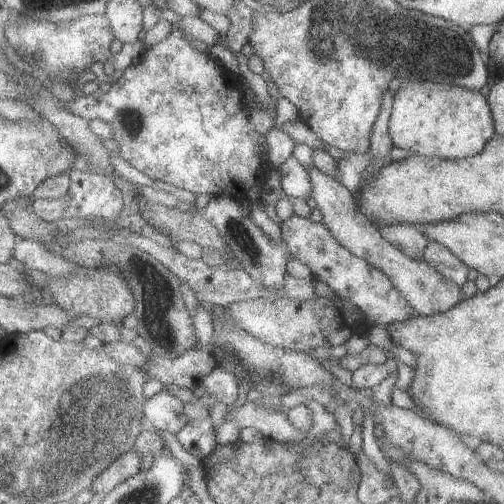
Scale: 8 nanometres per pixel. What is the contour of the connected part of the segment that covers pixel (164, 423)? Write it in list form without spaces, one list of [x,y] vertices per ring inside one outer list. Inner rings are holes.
[[[162,390],[145,402],[145,415],[160,432],[177,436],[187,425],[183,403],[183,398],[177,398],[173,392]]]

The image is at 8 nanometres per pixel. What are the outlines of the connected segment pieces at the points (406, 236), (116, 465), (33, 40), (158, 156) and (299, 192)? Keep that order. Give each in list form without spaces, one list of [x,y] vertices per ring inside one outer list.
[[[410,224],[377,225],[393,246],[399,247],[414,259],[425,259],[424,254],[430,238],[422,232],[420,226]]]
[[[135,449],[124,452],[113,464],[109,465],[109,468],[98,474],[89,490],[93,494],[109,494],[115,487],[119,487],[122,482],[139,474],[141,466],[143,466],[143,460]]]
[[[106,14],[85,15],[77,20],[69,19],[63,22],[33,19],[21,15],[14,23],[9,23],[8,27],[5,24],[3,32],[9,45],[32,67],[34,76],[44,81],[48,81],[51,72],[89,68],[99,60],[108,62],[113,55],[111,44],[116,38],[110,18]]]
[[[173,24],[171,26],[170,33],[167,34],[161,42],[155,43],[152,47],[144,48],[144,51],[138,62],[131,64],[125,69],[120,79],[117,79],[109,87],[99,90],[92,95],[85,95],[82,97],[73,98],[67,102],[62,99],[62,103],[66,104],[66,107],[75,114],[84,116],[86,118],[100,118],[113,128],[113,136],[121,145],[121,157],[134,166],[136,169],[146,174],[152,179],[167,182],[177,189],[184,189],[185,191],[203,192],[205,194],[211,194],[213,199],[217,196],[229,196],[239,198],[247,198],[248,192],[251,187],[258,187],[258,183],[255,182],[255,176],[259,176],[259,170],[263,168],[263,159],[267,160],[267,154],[269,154],[269,146],[264,134],[260,134],[253,128],[251,120],[249,120],[249,114],[252,111],[251,106],[243,98],[242,92],[242,79],[235,75],[229,69],[221,66],[220,62],[210,52],[199,52],[190,39],[186,36],[181,25]]]
[[[291,154],[279,168],[282,188],[287,196],[303,199],[310,196],[314,188],[310,174],[303,163]]]

